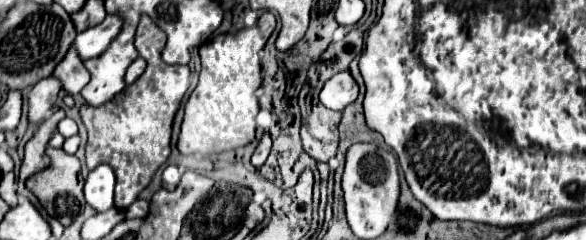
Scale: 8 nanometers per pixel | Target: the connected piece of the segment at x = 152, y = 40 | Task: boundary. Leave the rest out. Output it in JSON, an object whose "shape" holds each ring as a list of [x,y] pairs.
{"shape":[[[140,16],[140,24],[136,30],[136,50],[148,62],[146,72],[118,98],[112,98],[104,106],[82,106],[80,116],[88,130],[86,144],[86,164],[88,170],[94,170],[100,164],[108,164],[116,174],[116,190],[114,190],[114,208],[126,210],[140,192],[152,182],[156,170],[170,156],[170,134],[172,122],[180,108],[182,96],[190,84],[190,68],[188,66],[168,66],[160,60],[160,52],[166,44],[166,34],[158,30],[158,26],[148,18]]]}

